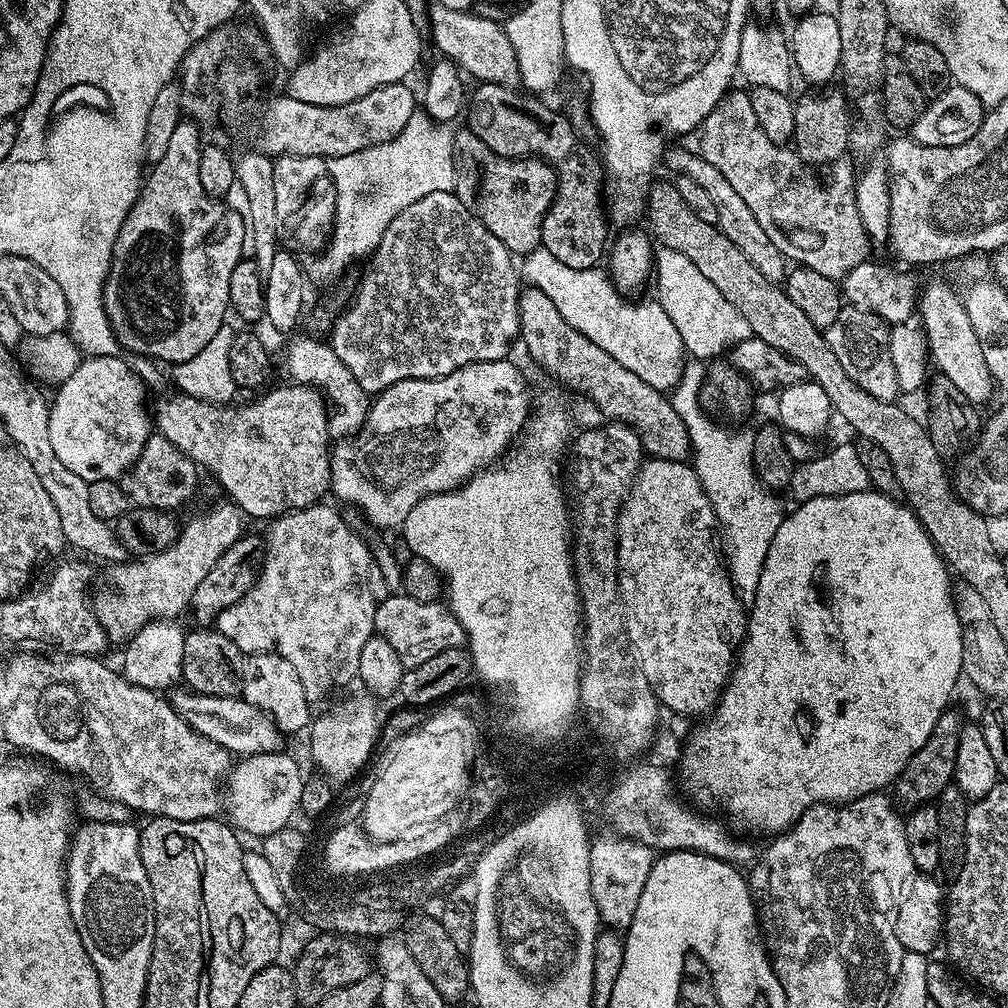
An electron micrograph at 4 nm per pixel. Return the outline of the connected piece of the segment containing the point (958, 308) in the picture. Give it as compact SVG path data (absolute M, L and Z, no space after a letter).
M932 280L921 287L918 292L918 317L923 329L923 337L927 341L927 350L939 375L954 382L958 390L973 405L980 406L994 392L994 381L986 366L986 358L982 355L982 346L978 342L978 334L974 334L974 326L964 309L964 301L948 284L940 280Z

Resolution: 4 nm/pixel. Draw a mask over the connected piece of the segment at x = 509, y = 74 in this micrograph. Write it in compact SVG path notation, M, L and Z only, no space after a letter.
M436 2L431 5L428 13L428 27L430 37L432 36L437 50L440 51L439 55L451 60L469 77L472 75L473 81L509 86L520 84L518 59L515 58L503 27L497 21L478 17L472 10L446 10L446 6Z

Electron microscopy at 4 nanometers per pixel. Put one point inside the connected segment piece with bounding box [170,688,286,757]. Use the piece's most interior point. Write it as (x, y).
(239, 727)

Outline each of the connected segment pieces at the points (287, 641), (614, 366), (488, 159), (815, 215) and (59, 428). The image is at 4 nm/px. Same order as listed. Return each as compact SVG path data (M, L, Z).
M317 502L309 508L298 508L286 512L282 516L275 517L267 525L269 528L268 536L266 535L266 551L260 575L252 583L251 590L238 602L234 602L234 606L222 610L222 614L218 614L214 621L216 631L221 632L226 638L230 638L234 642L234 646L238 646L240 652L245 654L277 652L279 656L286 658L286 662L290 662L294 666L294 670L298 670L298 679L302 682L302 690L306 690L306 698L310 702L316 702L323 696L330 695L335 688L340 688L343 684L348 684L351 680L355 681L359 677L362 646L366 646L366 642L376 632L376 606L378 602L372 597L370 582L368 581L370 570L374 566L369 545L366 543L365 537L360 537L330 505L324 503Z
M525 287L520 293L519 339L522 344L524 340L524 348L532 355L533 362L545 368L554 379L589 396L604 418L633 428L649 457L657 460L689 459L692 450L690 434L686 422L678 418L678 410L674 410L671 399L654 390L649 383L642 382L638 374L630 374L622 362L614 362L614 358L610 358L602 346L594 346L586 334L574 330L542 290Z
M469 128L457 129L452 143L455 170L455 194L486 226L491 233L502 241L514 256L525 256L541 245L541 226L556 196L556 171L540 157L507 157L494 154L482 138Z
M744 90L736 91L725 94L718 106L710 110L700 127L691 133L692 151L698 152L702 159L710 162L710 166L714 166L714 170L722 174L722 178L726 178L726 182L730 182L730 186L734 186L735 192L742 197L742 202L750 206L750 214L758 218L758 226L762 226L762 230L766 230L766 235L770 237L770 242L774 242L774 246L782 250L785 260L796 266L810 268L831 280L843 281L845 274L870 256L868 232L862 226L862 218L856 205L854 172L844 162L837 163L831 169L832 177L825 184L820 184L819 178L812 173L815 172L813 165L806 163L796 153L795 147L775 144L766 136L754 114L749 93Z
M90 356L81 359L78 370L63 380L55 392L48 409L50 443L62 466L89 482L119 481L154 432L149 405L144 405L146 385L139 374L120 356Z

